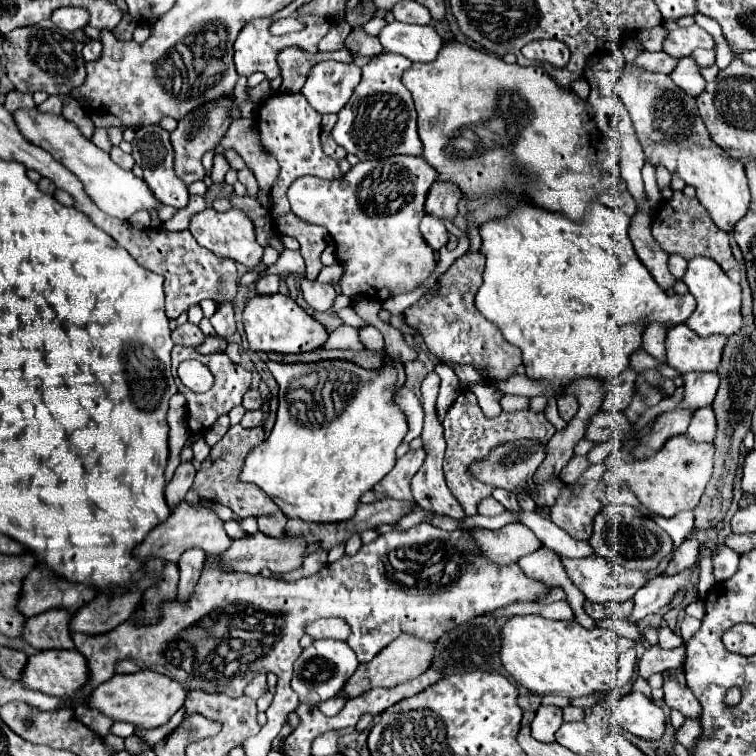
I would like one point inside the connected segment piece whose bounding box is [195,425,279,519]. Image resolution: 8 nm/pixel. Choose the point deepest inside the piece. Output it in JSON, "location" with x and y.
{"location":[216,481]}

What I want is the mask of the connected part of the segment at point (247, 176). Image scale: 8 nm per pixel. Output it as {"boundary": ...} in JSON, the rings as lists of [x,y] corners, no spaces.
{"boundary":[[[243,167],[243,169],[239,171],[239,181],[247,187],[247,191],[249,191],[249,195],[251,195],[251,197],[257,197],[259,185],[257,185],[257,179],[255,179],[255,175],[251,173],[251,169],[249,169],[249,167]]]}

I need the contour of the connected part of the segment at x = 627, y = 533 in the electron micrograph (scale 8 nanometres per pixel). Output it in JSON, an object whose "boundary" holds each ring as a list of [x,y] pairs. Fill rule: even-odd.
{"boundary":[[[607,505],[605,509],[601,509],[601,513],[595,517],[593,537],[589,539],[589,545],[595,555],[633,571],[655,569],[659,561],[673,549],[671,537],[661,527],[657,527],[651,519],[643,517],[637,509],[627,505]]]}

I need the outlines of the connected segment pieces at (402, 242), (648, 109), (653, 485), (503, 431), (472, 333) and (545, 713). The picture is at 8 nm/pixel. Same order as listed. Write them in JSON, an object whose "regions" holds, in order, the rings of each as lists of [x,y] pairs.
{"regions":[[[[397,155],[389,159],[363,161],[341,179],[319,179],[305,175],[289,191],[293,213],[313,225],[323,225],[335,241],[337,259],[345,267],[341,293],[363,295],[383,303],[389,297],[417,289],[435,269],[433,249],[419,233],[423,205],[437,171],[423,157]]],[[[625,73],[617,83],[617,93],[631,115],[647,161],[667,167],[671,175],[679,175],[687,185],[695,187],[697,199],[705,205],[715,225],[731,233],[735,223],[749,209],[745,169],[741,161],[729,157],[715,145],[701,117],[687,111],[697,109],[695,99],[677,89],[671,77],[663,73]]],[[[679,435],[669,439],[663,449],[659,449],[645,461],[635,461],[631,457],[631,449],[627,447],[617,449],[607,457],[607,467],[615,471],[615,481],[629,485],[643,507],[647,507],[655,515],[669,519],[681,511],[691,511],[697,507],[711,477],[713,453],[715,449],[711,443],[693,443],[685,435]]],[[[461,389],[457,399],[453,401],[453,405],[447,409],[443,429],[445,429],[445,441],[447,441],[445,463],[443,463],[445,481],[469,517],[473,517],[477,513],[479,501],[485,497],[491,497],[495,491],[493,485],[487,485],[469,473],[473,463],[485,459],[497,445],[517,441],[517,439],[533,439],[539,445],[545,445],[555,433],[555,427],[547,421],[543,411],[539,411],[539,413],[533,409],[523,409],[523,411],[515,411],[515,413],[501,411],[497,417],[489,419],[481,411],[477,397],[467,389]]],[[[467,251],[437,281],[437,293],[431,297],[421,297],[403,313],[403,317],[409,327],[417,329],[423,335],[427,349],[435,357],[447,363],[485,365],[489,367],[495,381],[505,381],[505,377],[513,375],[515,367],[521,365],[521,351],[507,343],[501,331],[475,307],[475,293],[481,287],[483,269],[485,257],[481,251]]],[[[541,705],[531,723],[531,735],[541,743],[553,743],[555,733],[563,723],[561,707],[545,707]]]]}

